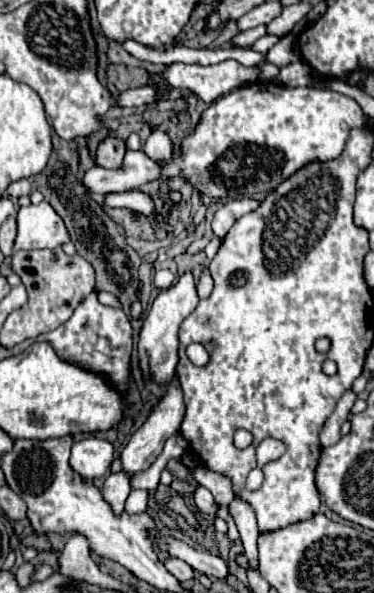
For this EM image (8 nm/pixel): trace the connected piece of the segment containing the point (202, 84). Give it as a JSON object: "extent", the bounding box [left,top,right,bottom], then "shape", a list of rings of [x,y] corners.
{"extent":[162,59,258,105],"shape":[[[234,59],[216,65],[186,65],[172,63],[162,71],[162,79],[170,87],[186,87],[194,91],[206,105],[214,103],[218,97],[238,89],[246,83],[254,83],[258,67],[244,67]]]}

